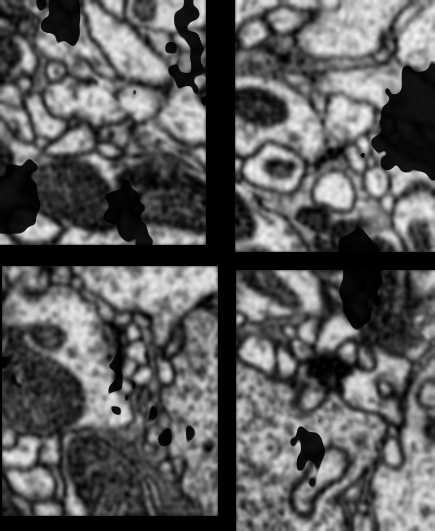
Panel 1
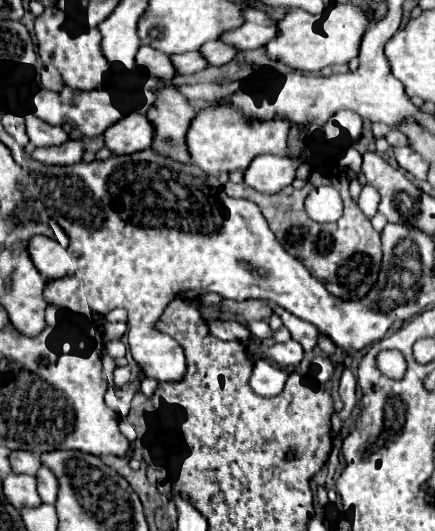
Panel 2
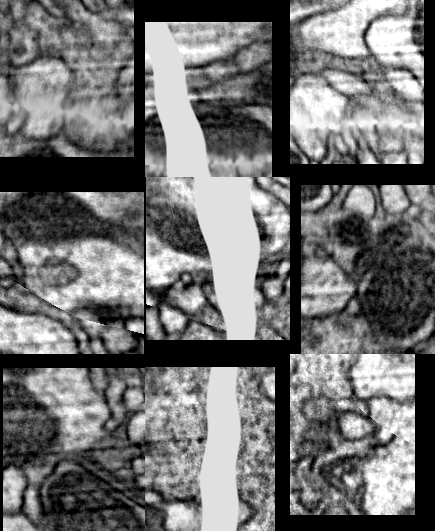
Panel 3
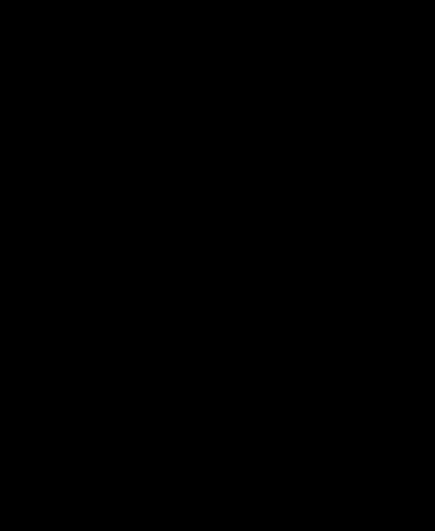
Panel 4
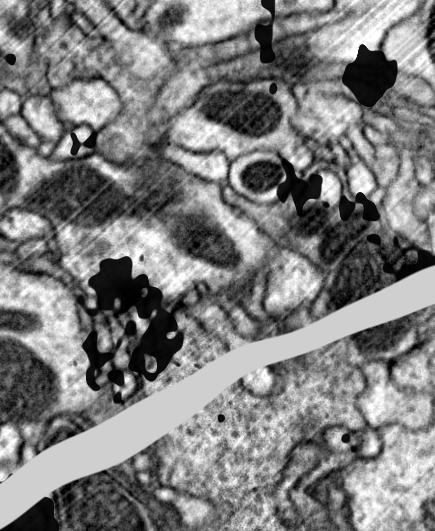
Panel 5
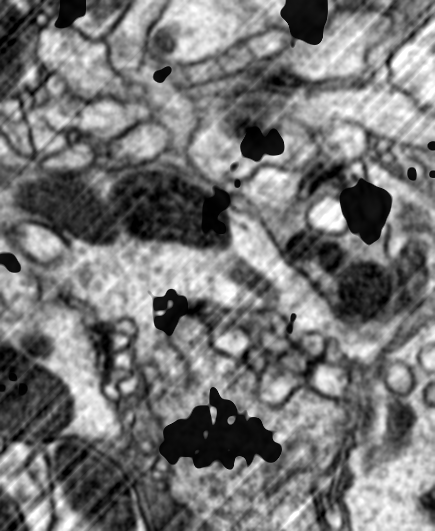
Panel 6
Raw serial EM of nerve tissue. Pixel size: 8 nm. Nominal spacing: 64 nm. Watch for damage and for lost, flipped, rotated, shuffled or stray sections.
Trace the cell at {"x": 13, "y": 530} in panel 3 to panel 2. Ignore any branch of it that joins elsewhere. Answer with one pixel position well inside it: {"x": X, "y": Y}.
{"x": 21, "y": 488}

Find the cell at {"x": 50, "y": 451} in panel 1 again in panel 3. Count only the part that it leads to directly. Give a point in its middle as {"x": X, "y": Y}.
{"x": 37, "y": 471}

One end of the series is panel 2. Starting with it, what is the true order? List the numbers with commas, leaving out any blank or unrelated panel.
2, 6, 1, 5, 3

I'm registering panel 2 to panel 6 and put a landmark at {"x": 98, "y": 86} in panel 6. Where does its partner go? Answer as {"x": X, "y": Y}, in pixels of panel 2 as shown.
{"x": 94, "y": 74}

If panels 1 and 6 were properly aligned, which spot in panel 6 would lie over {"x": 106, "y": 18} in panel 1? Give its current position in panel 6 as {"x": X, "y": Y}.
{"x": 128, "y": 47}

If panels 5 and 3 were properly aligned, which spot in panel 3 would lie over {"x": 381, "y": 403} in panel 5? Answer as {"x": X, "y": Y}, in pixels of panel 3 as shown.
{"x": 368, "y": 371}

